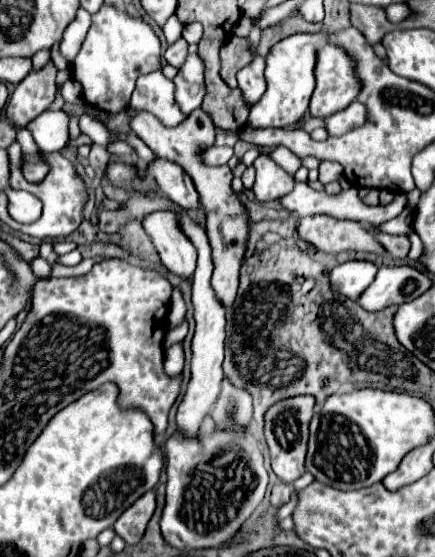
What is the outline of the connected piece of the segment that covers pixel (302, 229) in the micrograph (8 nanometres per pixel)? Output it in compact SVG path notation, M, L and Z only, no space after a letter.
M328 215L304 217L298 227L298 235L326 253L340 251L370 251L384 253L382 245L362 229L356 221L340 221Z

